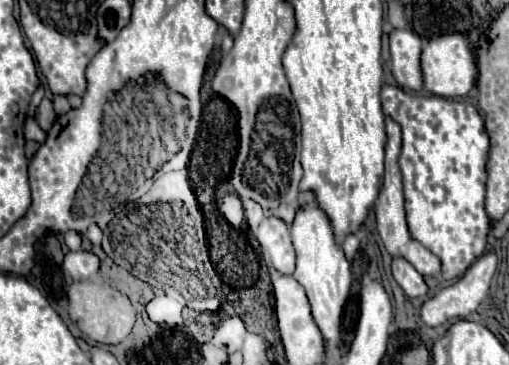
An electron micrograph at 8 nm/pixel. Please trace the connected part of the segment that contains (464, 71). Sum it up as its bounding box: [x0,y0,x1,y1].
[421,33,477,97]

